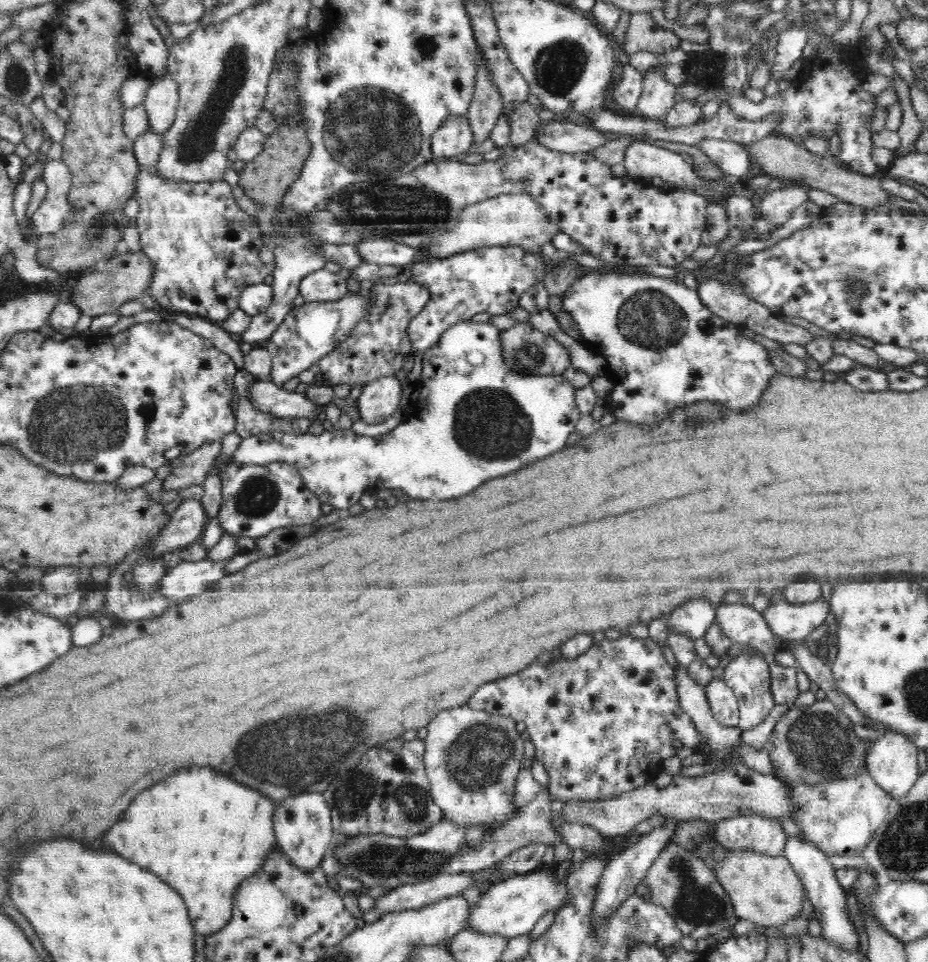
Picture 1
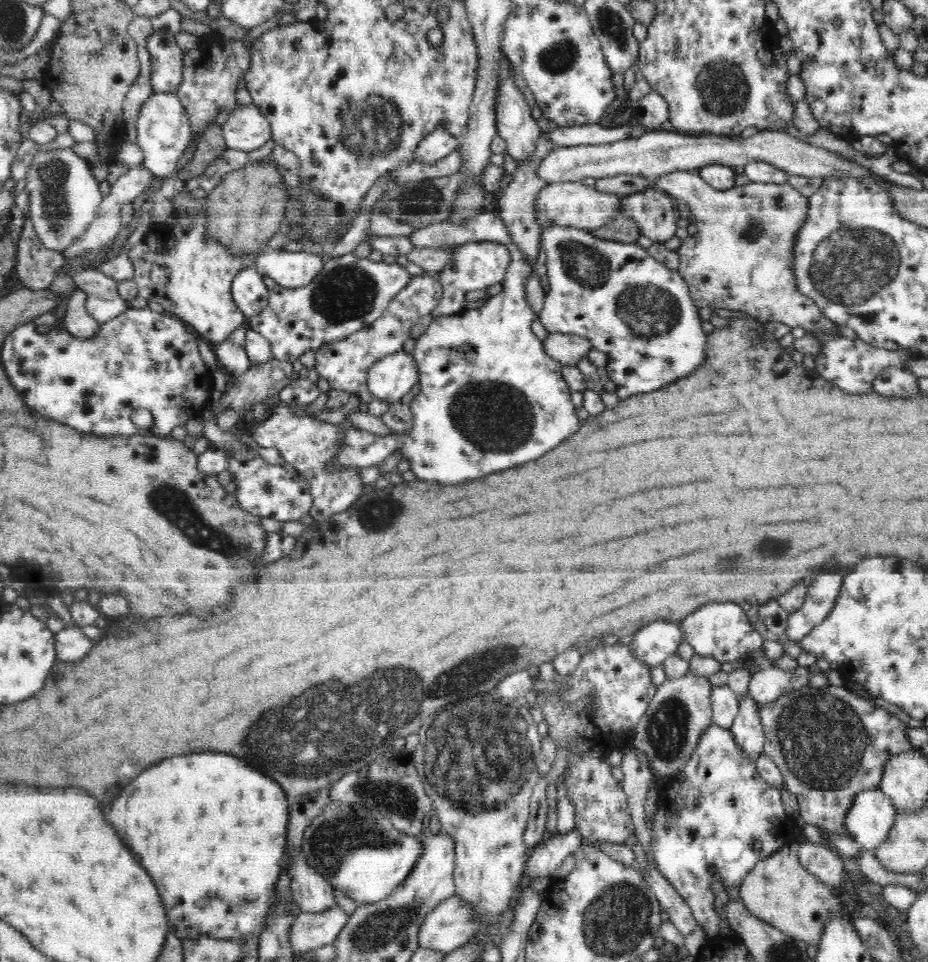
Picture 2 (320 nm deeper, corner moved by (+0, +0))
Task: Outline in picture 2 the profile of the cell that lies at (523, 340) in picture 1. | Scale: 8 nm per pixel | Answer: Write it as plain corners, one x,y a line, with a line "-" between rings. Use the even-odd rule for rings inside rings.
559,332
550,333
542,344
550,357
566,366
575,366
579,360
586,359
593,348
592,342
586,337

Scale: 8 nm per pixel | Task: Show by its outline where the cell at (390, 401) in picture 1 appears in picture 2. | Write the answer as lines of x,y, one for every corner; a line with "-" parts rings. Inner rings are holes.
406,351
392,353
381,358
368,369
367,387
375,398
380,398
389,403
401,402
402,397
412,390
418,382
418,367
414,364
414,357

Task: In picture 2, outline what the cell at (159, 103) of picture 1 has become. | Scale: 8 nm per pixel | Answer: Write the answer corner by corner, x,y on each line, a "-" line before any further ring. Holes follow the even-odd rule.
171,92
152,93
141,106
136,122
137,144
144,153
141,164
156,177
166,177
176,171
176,162
190,142
190,120
178,95

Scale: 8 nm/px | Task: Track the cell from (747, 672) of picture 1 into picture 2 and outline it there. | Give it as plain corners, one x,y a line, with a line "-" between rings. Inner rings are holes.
746,694
742,700
738,700
738,706
738,716
734,719
730,731
742,752
745,752
750,760
758,760
766,742
764,729
757,713
760,703

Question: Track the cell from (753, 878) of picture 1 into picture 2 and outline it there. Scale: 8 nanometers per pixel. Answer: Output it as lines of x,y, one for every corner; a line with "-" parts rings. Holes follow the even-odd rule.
798,842
792,843
760,860
744,876
739,888
739,898
755,919
767,922
807,946
819,946
823,927
830,914
838,910
840,897
836,895
834,888
820,881
801,865
798,847

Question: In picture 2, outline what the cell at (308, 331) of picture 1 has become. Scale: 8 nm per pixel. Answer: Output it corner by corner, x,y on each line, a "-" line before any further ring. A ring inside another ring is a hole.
353,252
330,257
310,284
295,289
277,284
269,292
268,306
257,315
247,317
246,325
270,341
272,358
293,363
308,350
315,351
324,344
368,329
412,277
400,264
373,262
368,257
356,257

